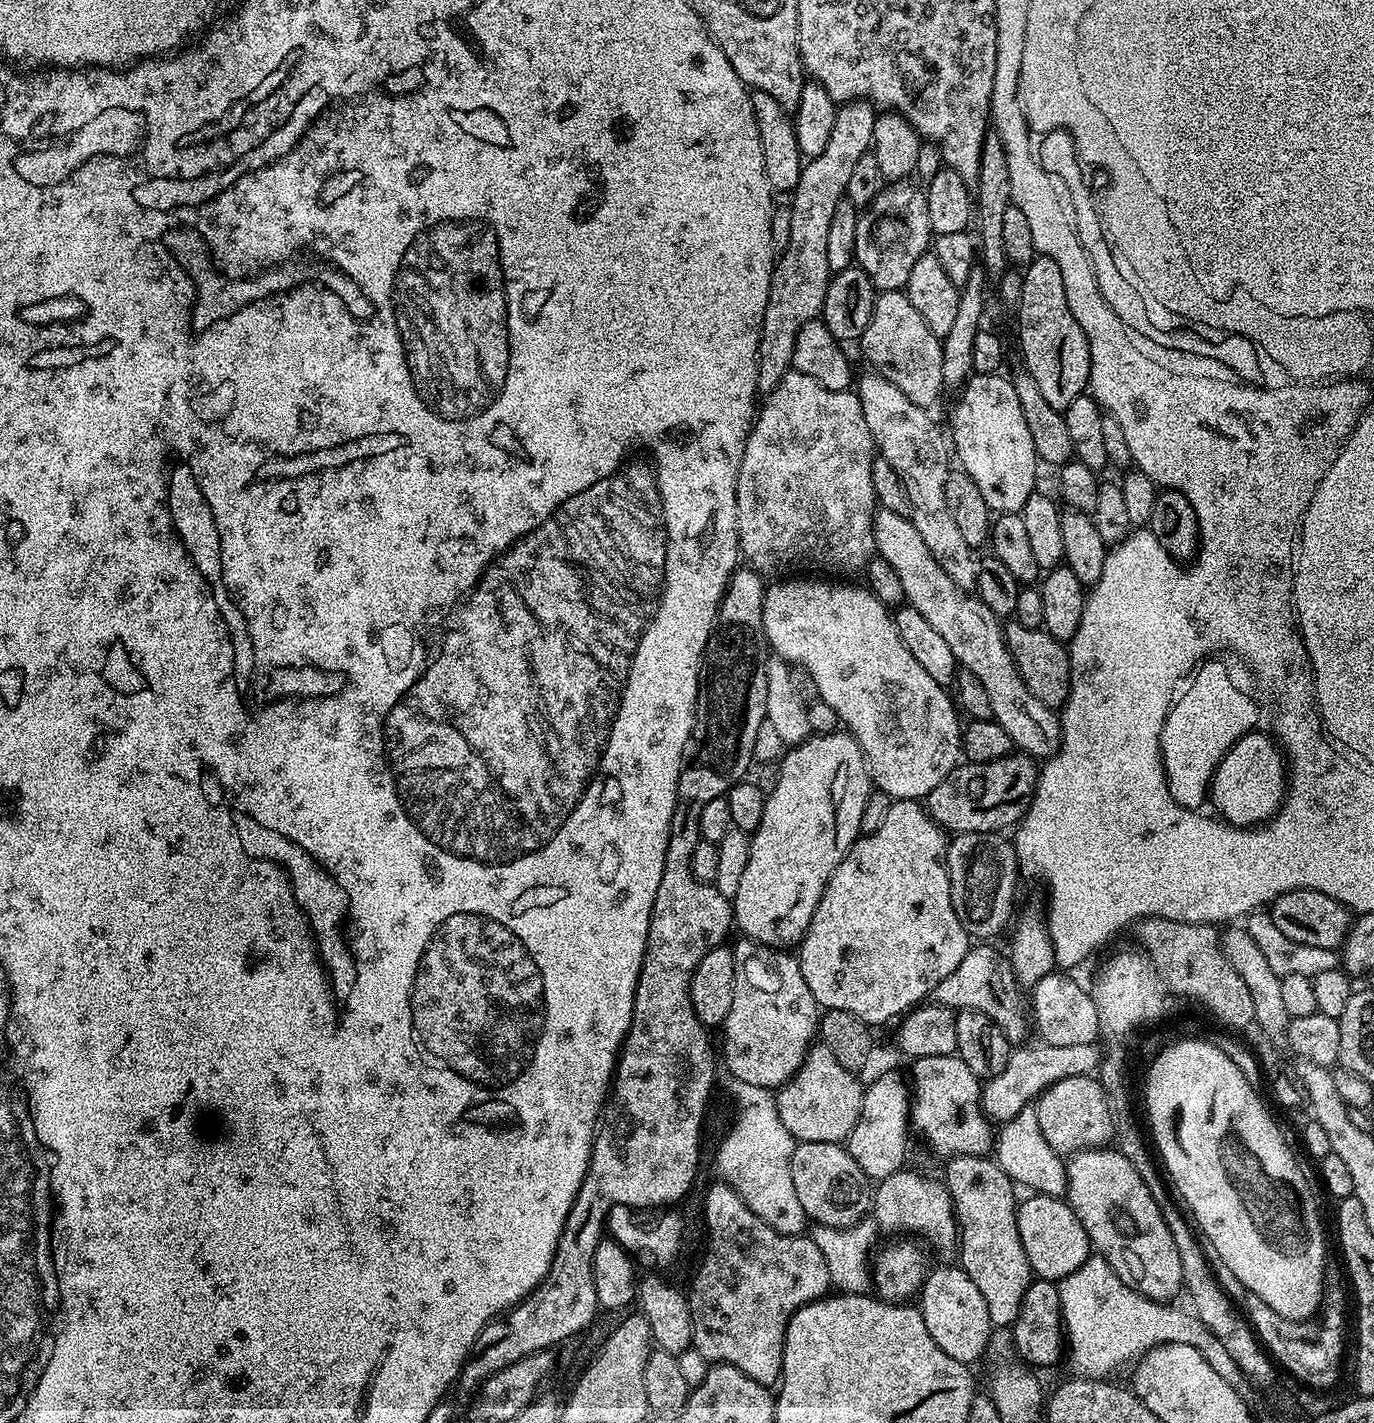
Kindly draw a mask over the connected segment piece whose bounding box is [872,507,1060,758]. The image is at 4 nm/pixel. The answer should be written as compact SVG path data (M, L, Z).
M877 507L872 517L872 529L879 559L894 566L894 574L902 581L905 601L918 610L938 634L942 634L950 650L954 650L957 665L963 671L975 674L978 682L982 682L990 698L992 719L1006 730L1021 753L1033 758L1053 756L1060 748L1060 717L1053 709L1038 702L1038 698L1030 694L1026 682L1022 682L1022 674L1018 674L1018 666L1004 645L1001 617L995 616L979 596L957 586L950 574L934 562L934 554L930 554L926 542L922 542L922 534L918 534L908 516Z

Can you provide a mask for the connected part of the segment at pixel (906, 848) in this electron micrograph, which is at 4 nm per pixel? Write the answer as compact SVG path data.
M897 800L890 806L886 818L882 818L882 826L878 830L861 835L853 840L851 850L844 856L844 861L837 866L834 874L824 887L822 898L818 902L818 910L814 910L814 918L806 930L804 939L798 945L798 959L802 978L806 978L806 986L810 986L810 994L814 994L817 1005L821 1009L846 1010L858 1018L862 1018L869 1026L884 1024L887 1020L895 1021L903 1017L909 1010L927 1001L932 991L966 958L970 947L968 931L958 922L958 914L954 914L954 902L950 898L950 878L948 877L948 842L949 837L939 824L932 820L923 803L914 800Z

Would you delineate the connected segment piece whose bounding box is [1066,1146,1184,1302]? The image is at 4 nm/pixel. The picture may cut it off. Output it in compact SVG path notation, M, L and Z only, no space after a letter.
M1105 1146L1103 1148L1085 1148L1082 1152L1077 1152L1067 1161L1068 1165L1068 1191L1066 1199L1068 1205L1074 1210L1074 1214L1078 1218L1078 1222L1082 1222L1082 1226L1086 1230L1086 1234L1090 1238L1093 1249L1099 1255L1104 1257L1104 1261L1114 1270L1114 1274L1118 1274L1118 1278L1122 1282L1126 1282L1126 1286L1130 1286L1134 1291L1140 1292L1146 1298L1158 1300L1161 1302L1171 1301L1172 1295L1176 1291L1181 1291L1184 1275L1182 1274L1182 1258L1178 1258L1178 1246L1174 1246L1174 1238L1170 1238L1170 1230L1166 1226L1166 1218L1162 1218L1162 1211L1158 1208L1158 1203L1150 1196L1150 1191L1147 1189L1145 1182L1138 1176L1130 1162L1122 1156L1115 1147Z

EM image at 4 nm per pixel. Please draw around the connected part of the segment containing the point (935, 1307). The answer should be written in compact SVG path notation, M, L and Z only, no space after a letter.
M959 1265L942 1266L938 1269L935 1267L929 1271L918 1294L918 1307L926 1323L926 1330L950 1358L971 1365L983 1354L992 1331L989 1307L979 1293L978 1286Z

